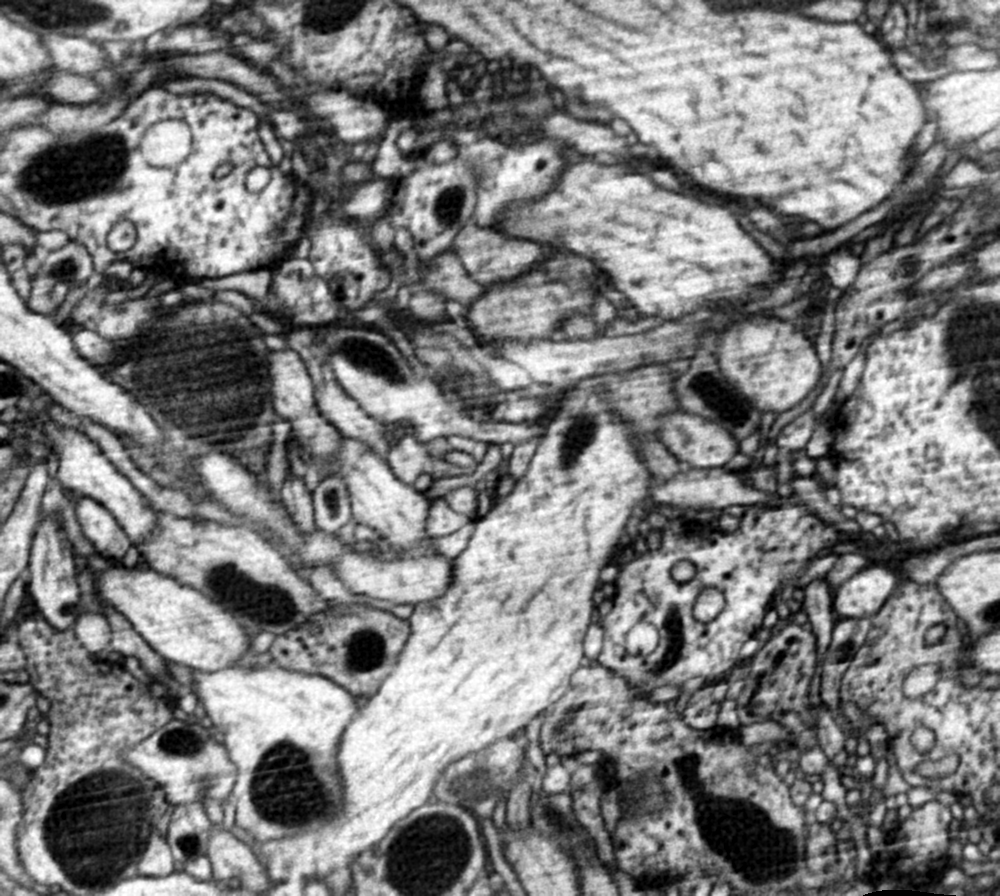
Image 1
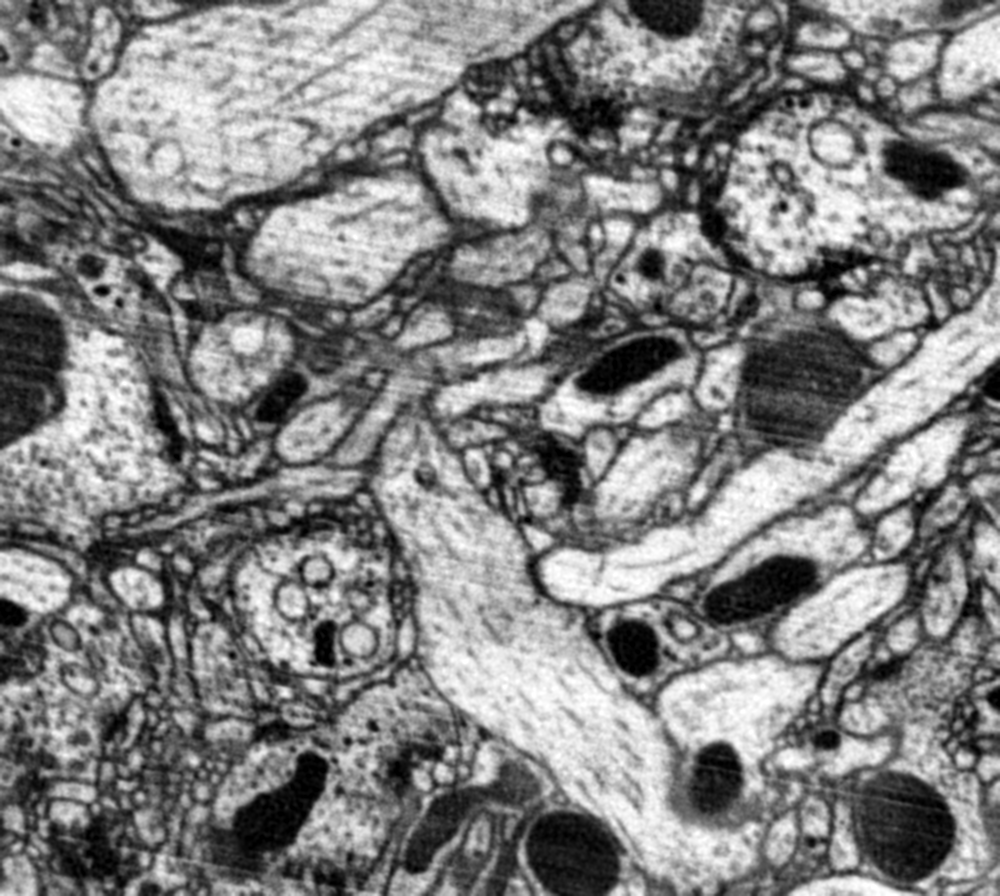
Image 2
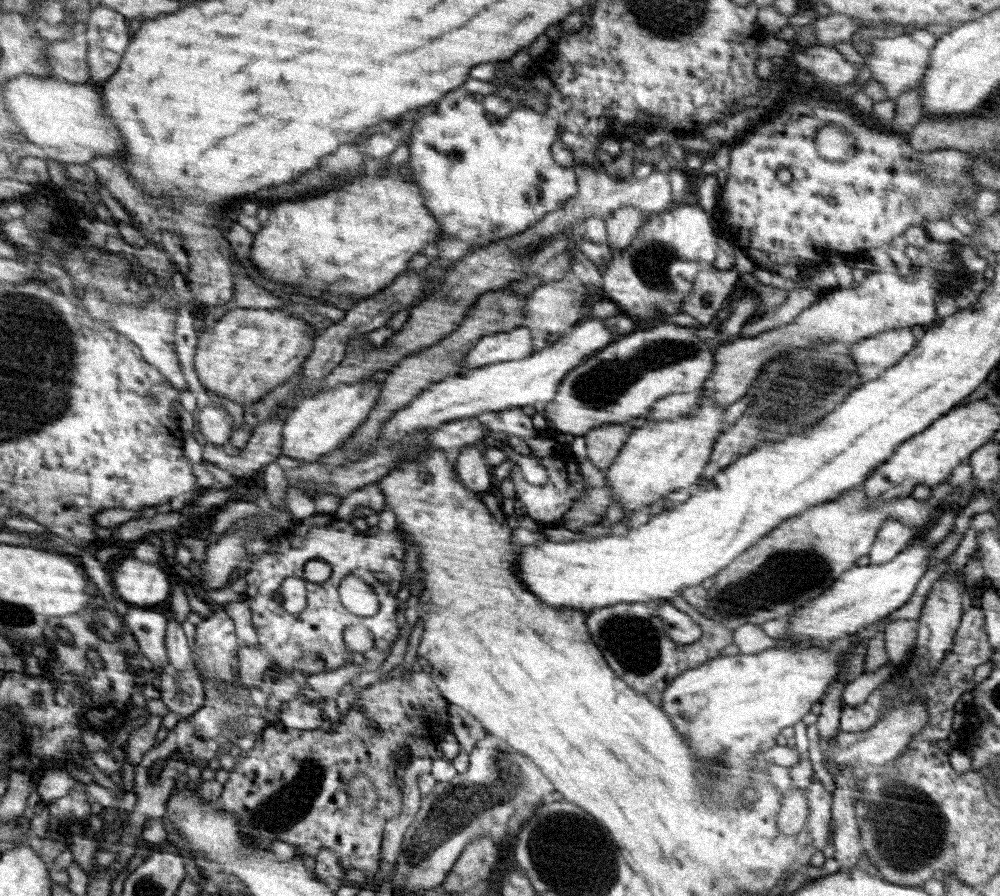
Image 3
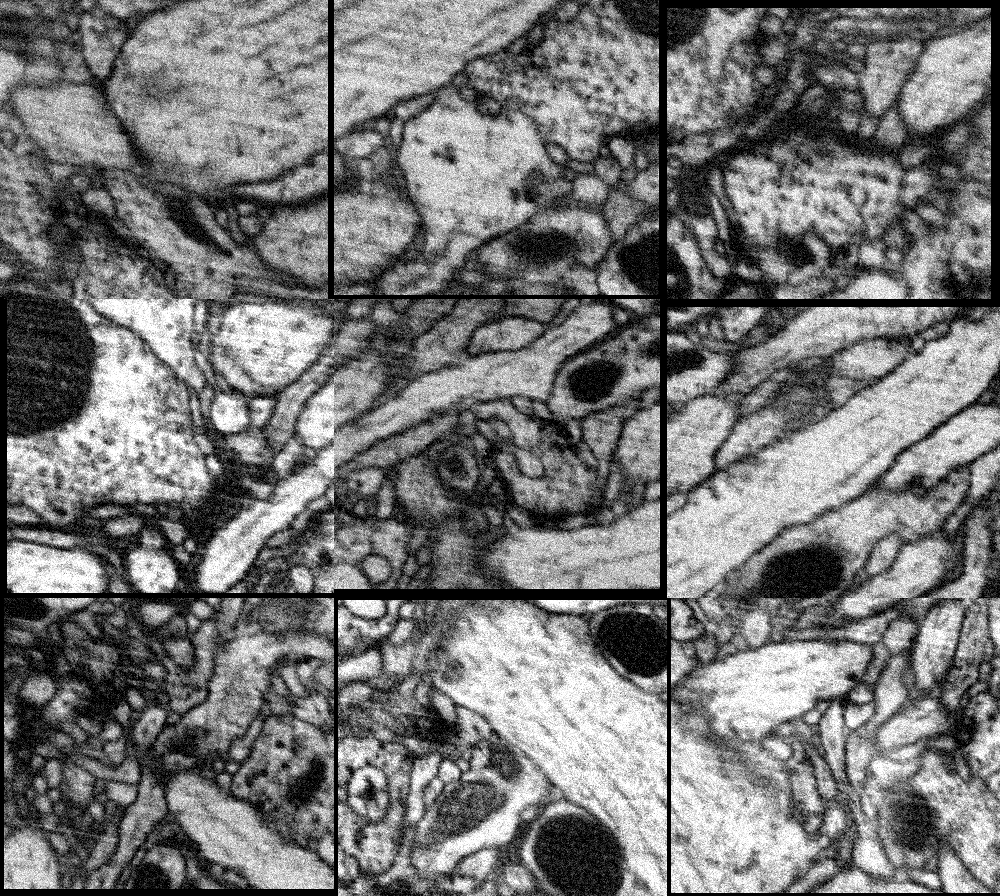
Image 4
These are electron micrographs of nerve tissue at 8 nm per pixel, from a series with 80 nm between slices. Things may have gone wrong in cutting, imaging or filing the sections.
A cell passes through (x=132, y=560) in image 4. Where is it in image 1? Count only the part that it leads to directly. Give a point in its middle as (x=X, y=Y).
(x=861, y=596)

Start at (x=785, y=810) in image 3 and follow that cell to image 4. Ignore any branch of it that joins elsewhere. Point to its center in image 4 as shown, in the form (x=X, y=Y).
(x=807, y=799)

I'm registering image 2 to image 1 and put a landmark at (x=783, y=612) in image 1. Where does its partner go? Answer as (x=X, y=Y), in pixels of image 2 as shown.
(x=216, y=612)

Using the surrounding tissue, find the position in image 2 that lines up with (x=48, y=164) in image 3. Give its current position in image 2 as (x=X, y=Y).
(x=48, y=164)

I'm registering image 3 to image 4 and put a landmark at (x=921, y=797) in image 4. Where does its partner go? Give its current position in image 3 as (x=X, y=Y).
(x=917, y=801)

